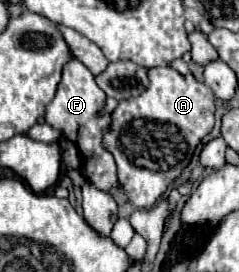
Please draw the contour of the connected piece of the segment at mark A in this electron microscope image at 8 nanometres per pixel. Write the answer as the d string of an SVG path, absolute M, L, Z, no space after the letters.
M169 65L149 69L147 73L149 73L149 89L145 89L145 93L139 93L137 97L119 101L119 105L111 113L109 129L105 129L103 133L103 145L105 149L109 149L109 153L113 153L117 163L119 187L137 209L151 209L171 187L171 183L183 173L183 169L189 165L195 153L195 147L201 143L203 137L211 133L215 115L213 91L205 83L199 83L191 73L181 75Z

